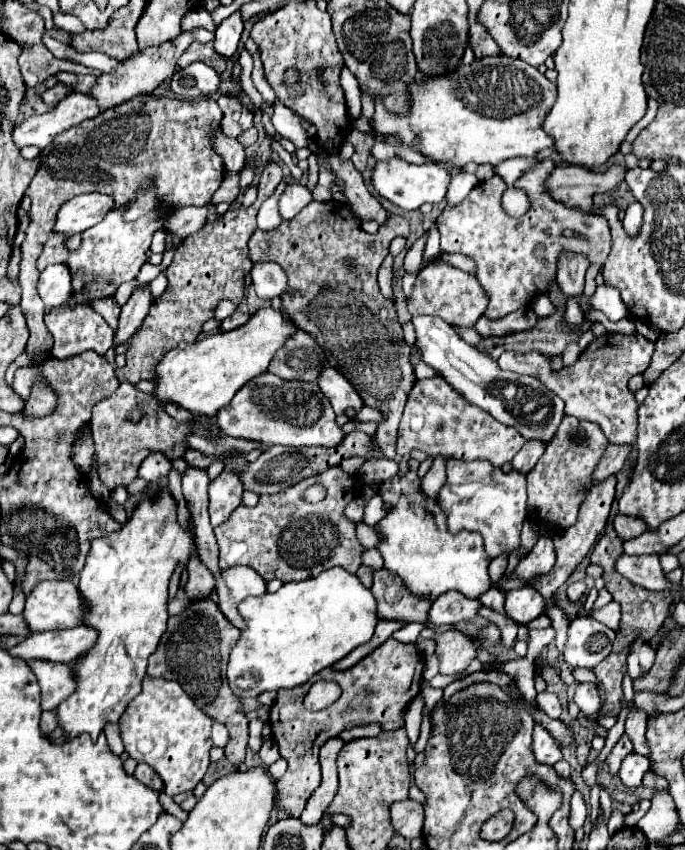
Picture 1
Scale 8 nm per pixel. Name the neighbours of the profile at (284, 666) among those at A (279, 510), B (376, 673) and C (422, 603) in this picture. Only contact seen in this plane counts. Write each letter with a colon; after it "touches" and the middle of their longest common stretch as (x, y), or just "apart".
A: touches (319, 574)
B: touches (306, 682)
C: touches (375, 603)

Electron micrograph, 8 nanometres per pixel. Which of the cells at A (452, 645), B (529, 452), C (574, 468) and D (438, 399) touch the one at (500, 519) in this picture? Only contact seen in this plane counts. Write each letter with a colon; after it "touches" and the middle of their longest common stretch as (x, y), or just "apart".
A: apart
B: touches (519, 472)
C: touches (526, 492)
D: touches (475, 460)

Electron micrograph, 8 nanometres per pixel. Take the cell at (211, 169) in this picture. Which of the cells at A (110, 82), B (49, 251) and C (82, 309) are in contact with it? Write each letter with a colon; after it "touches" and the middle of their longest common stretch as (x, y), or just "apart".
A: touches (119, 104)
B: touches (40, 252)
C: touches (140, 216)

